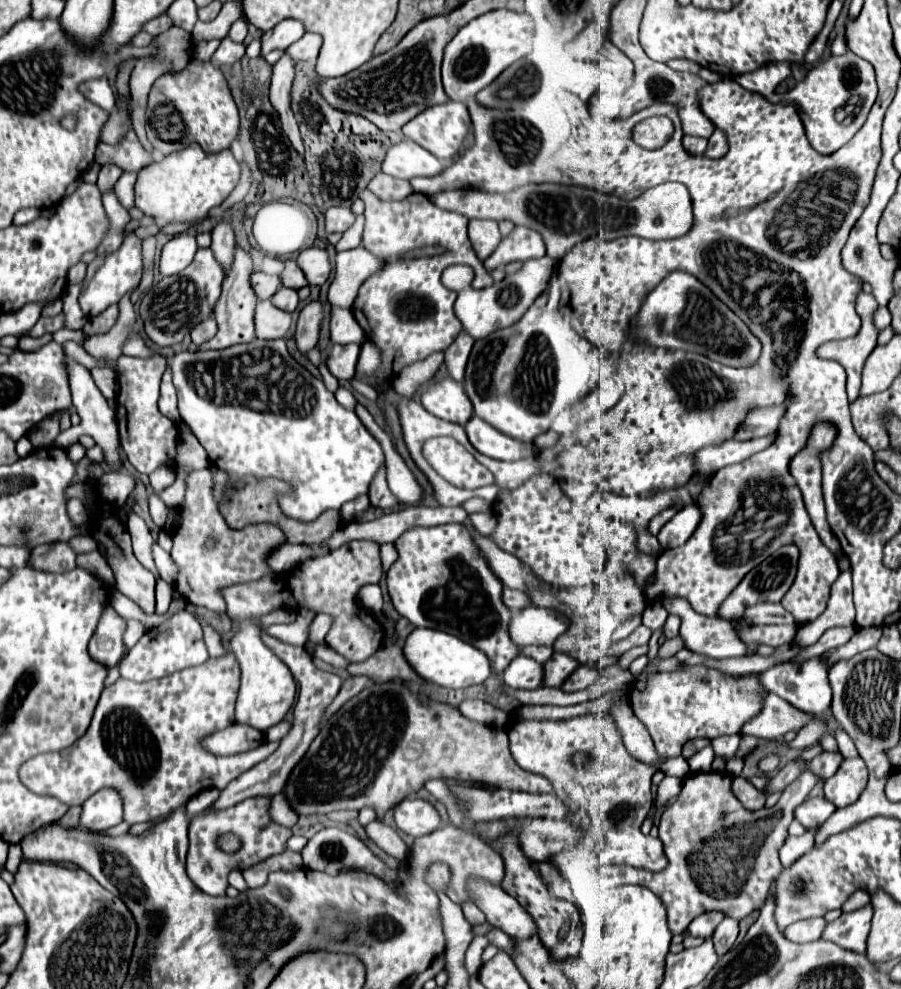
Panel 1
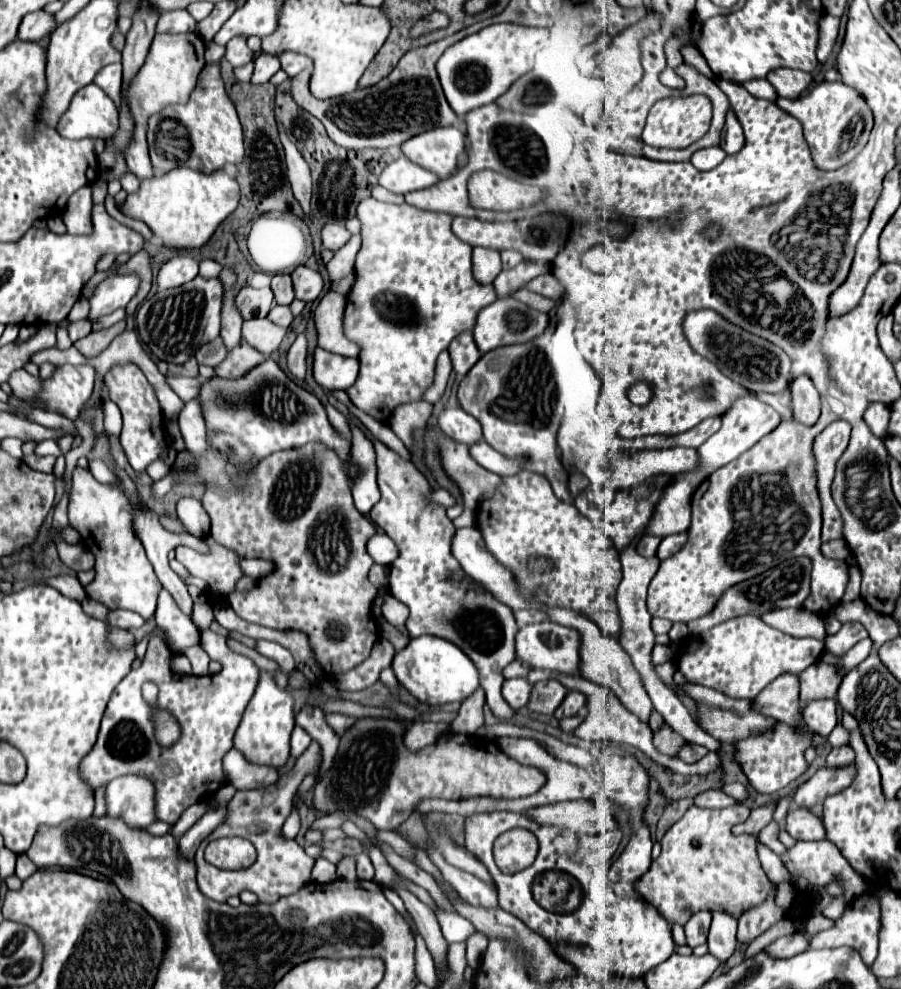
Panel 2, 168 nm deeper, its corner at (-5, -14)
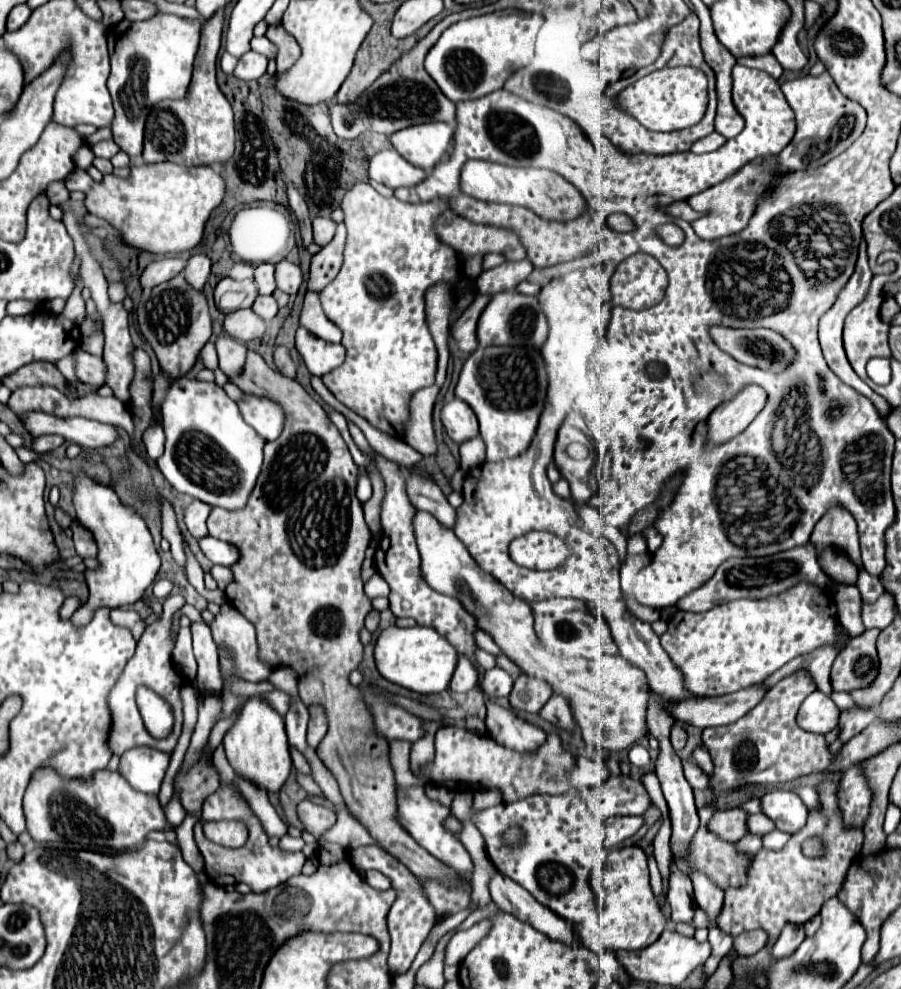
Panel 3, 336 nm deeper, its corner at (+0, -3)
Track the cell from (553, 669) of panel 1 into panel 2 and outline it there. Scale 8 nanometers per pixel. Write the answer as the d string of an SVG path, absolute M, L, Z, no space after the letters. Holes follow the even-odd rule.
M555 679L539 681L531 689L531 699L527 701L527 709L533 713L551 715L561 705L565 695L567 695L567 689L559 681Z

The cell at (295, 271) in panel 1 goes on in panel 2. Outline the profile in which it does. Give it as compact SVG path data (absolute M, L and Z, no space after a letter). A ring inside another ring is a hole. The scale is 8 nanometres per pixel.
M275 275L271 279L271 289L275 295L275 303L279 303L279 305L291 305L291 301L295 299L289 275Z

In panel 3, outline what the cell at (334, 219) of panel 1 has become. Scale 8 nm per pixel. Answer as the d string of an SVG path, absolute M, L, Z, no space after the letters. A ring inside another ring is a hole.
M314 218L314 242L320 246L326 246L336 232L336 222L332 218Z

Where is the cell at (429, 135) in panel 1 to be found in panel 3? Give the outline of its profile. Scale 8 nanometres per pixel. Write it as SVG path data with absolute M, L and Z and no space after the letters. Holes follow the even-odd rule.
M428 122L418 126L408 126L390 136L392 146L402 154L410 164L424 168L428 174L448 150L452 141L454 126L446 122Z

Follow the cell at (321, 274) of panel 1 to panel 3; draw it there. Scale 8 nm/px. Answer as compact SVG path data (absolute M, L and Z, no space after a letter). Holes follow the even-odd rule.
M288 260L278 262L276 264L276 284L286 294L298 294L298 288L302 284L302 268Z

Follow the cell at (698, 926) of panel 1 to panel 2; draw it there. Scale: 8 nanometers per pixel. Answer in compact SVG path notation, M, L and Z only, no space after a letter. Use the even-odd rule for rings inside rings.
M699 911L699 913L691 915L691 919L685 923L685 937L687 937L689 947L697 947L707 941L709 923L711 923L709 911Z

